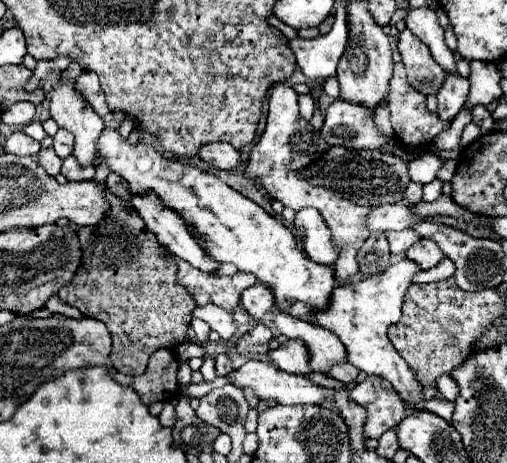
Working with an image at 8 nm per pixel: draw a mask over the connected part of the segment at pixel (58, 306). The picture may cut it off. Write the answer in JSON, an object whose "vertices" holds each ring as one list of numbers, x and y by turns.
{"vertices":[[54,295,54,297,50,297,48,301,46,301,46,305,44,305,50,313,60,313,60,315,68,315,68,317,74,317,74,313,80,313,80,311,76,311,74,307,68,307,68,305,64,305,60,299,58,299,58,295]]}

